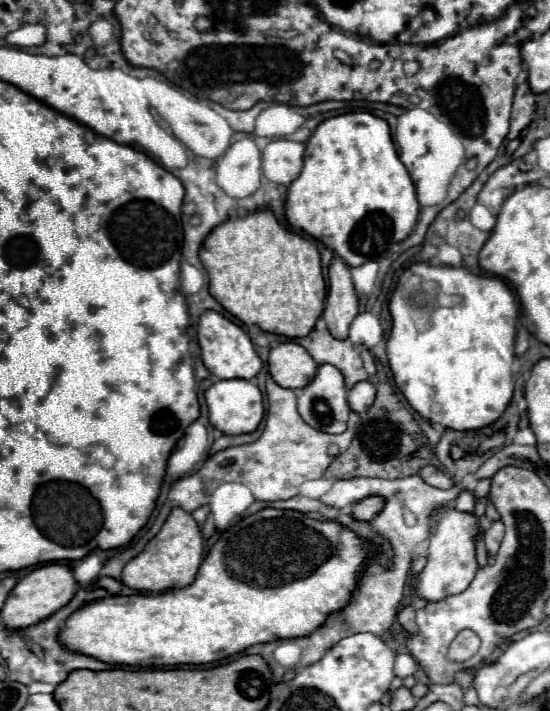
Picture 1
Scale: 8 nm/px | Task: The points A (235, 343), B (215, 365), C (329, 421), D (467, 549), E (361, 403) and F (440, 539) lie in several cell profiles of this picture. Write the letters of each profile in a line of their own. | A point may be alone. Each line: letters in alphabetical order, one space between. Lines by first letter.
A B
C
D F
E

